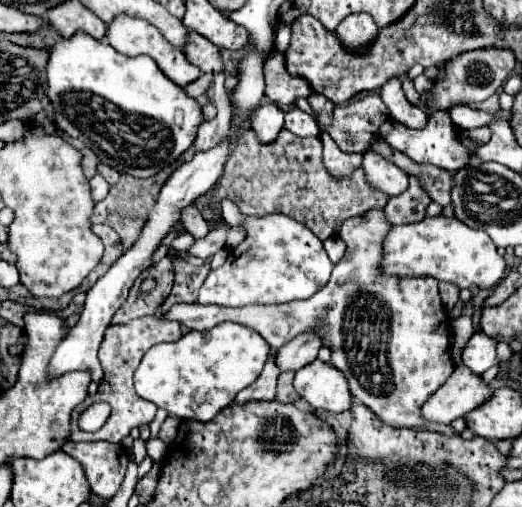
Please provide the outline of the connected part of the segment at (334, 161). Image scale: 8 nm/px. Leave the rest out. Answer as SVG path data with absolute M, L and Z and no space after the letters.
M321 135L321 141L323 141L323 161L325 161L325 167L335 177L349 175L349 173L353 173L359 167L359 163L361 163L361 155L359 153L349 155L349 153L339 151L339 147L335 147L335 141L329 135Z

